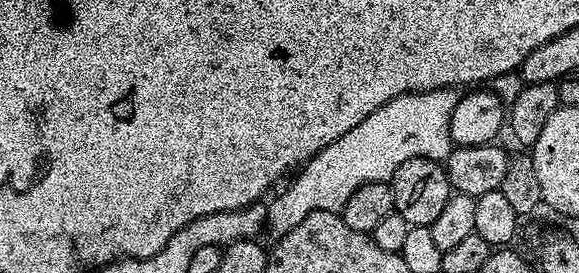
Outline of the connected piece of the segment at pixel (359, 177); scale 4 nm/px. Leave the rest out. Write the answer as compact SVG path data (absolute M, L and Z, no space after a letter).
M455 88L431 89L425 93L403 93L390 99L390 103L378 107L378 111L374 111L374 115L366 115L366 119L362 119L362 123L358 123L358 127L350 127L350 131L346 131L346 135L334 139L334 143L330 143L330 147L318 151L318 155L314 155L304 162L299 172L293 176L297 177L273 201L267 202L267 232L269 234L272 232L273 238L279 239L285 237L290 231L294 231L294 227L298 227L298 223L302 223L302 219L306 219L314 211L334 213L343 210L344 204L348 202L350 195L354 195L354 191L358 191L358 187L379 181L391 182L398 167L408 159L425 157L436 162L447 162L448 156L451 155L454 148L450 127L457 100L458 93Z

